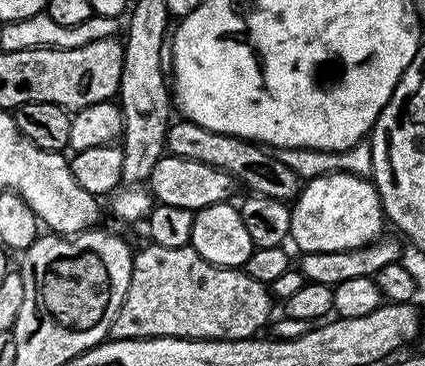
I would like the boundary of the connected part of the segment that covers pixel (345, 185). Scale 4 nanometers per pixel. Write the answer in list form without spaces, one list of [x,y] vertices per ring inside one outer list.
[[[325,174],[299,189],[290,212],[290,238],[307,254],[355,250],[383,233],[382,201],[370,178],[355,174]]]

